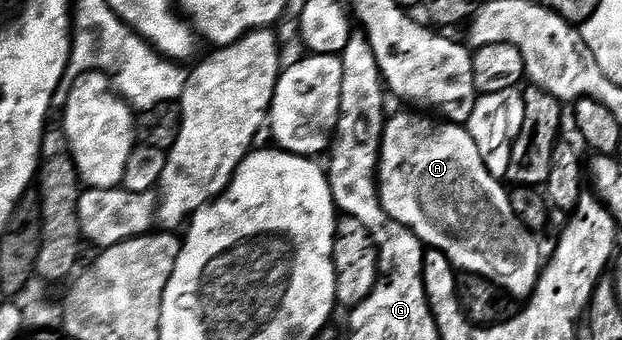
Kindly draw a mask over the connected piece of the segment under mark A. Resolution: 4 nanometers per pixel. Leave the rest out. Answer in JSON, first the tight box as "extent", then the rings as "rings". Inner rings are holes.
{"extent":[376,112,544,299],"rings":[[[418,112],[406,113],[410,114],[398,114],[395,118],[393,115],[382,131],[382,149],[376,175],[382,211],[393,222],[411,230],[429,249],[446,255],[451,267],[479,274],[495,282],[500,289],[507,290],[514,298],[529,299],[544,265],[544,254],[542,258],[542,250],[538,247],[539,239],[526,230],[524,224],[520,224],[518,210],[506,195],[507,187],[499,179],[493,178],[488,168],[484,168],[480,148],[476,148],[476,140],[472,140],[469,129],[456,122],[431,120]]]}

